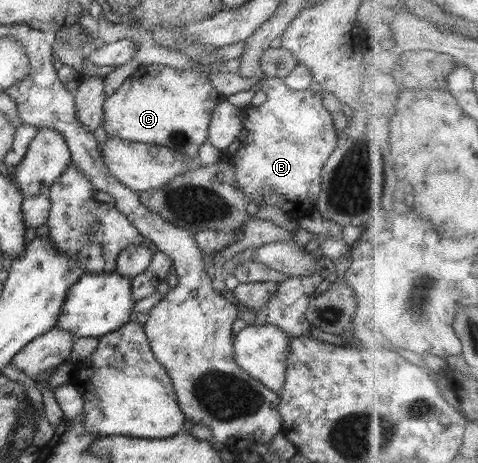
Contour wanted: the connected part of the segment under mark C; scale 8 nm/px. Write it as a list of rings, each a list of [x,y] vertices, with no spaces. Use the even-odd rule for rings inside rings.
[[[155,64],[151,67],[143,67],[139,72],[129,76],[122,85],[117,88],[117,90],[112,95],[106,95],[104,104],[103,104],[103,117],[102,123],[105,129],[105,133],[108,137],[115,136],[123,141],[131,142],[143,142],[158,146],[167,146],[172,150],[178,151],[179,153],[187,154],[192,158],[195,158],[198,154],[199,148],[208,140],[208,125],[211,119],[212,111],[214,107],[221,101],[227,99],[227,96],[219,93],[211,84],[210,79],[208,79],[208,74],[199,72],[197,70],[179,70],[163,64]]]

